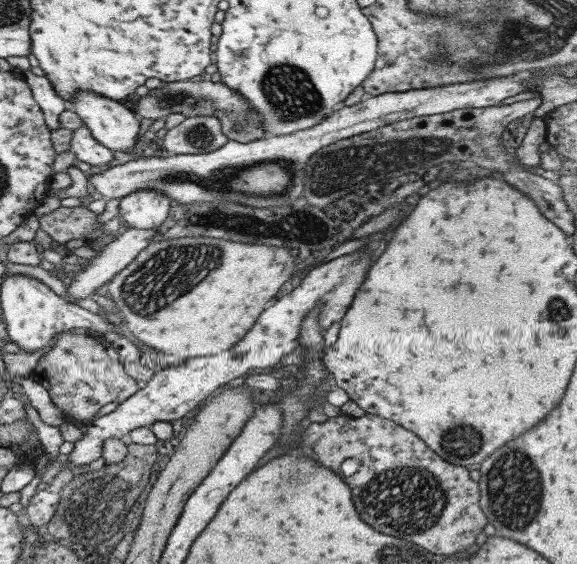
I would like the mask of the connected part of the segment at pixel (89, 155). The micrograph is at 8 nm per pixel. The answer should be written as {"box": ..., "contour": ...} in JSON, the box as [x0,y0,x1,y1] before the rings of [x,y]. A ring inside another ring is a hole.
{"box":[69,127,112,166],"contour":[[[85,127],[73,131],[69,152],[74,154],[75,160],[86,162],[90,166],[104,166],[112,160],[112,151],[96,142]]]}

